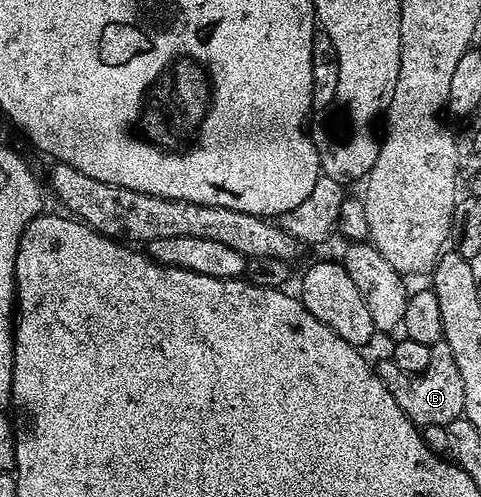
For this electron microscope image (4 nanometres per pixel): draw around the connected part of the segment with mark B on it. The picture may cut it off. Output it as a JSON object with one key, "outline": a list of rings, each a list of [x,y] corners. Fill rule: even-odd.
{"outline":[[[436,342],[431,347],[429,368],[419,374],[401,372],[401,368],[389,360],[378,363],[377,373],[385,388],[389,388],[389,396],[397,400],[401,412],[405,412],[416,426],[447,427],[453,420],[464,417],[465,384],[461,380],[461,368],[457,368],[457,360],[453,360],[453,348],[449,348],[447,342]]]}

